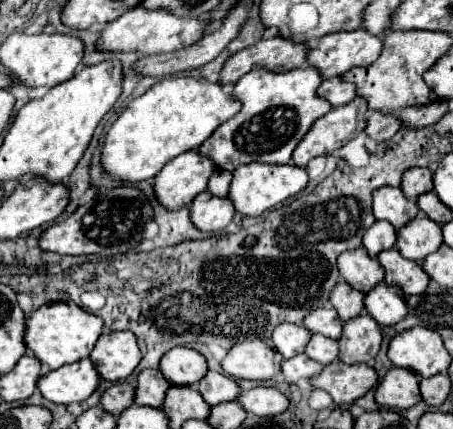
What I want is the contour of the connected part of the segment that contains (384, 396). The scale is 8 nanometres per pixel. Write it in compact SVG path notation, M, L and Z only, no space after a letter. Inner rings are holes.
M392 367L376 389L376 403L388 409L408 409L422 401L418 389L418 375L410 369Z

